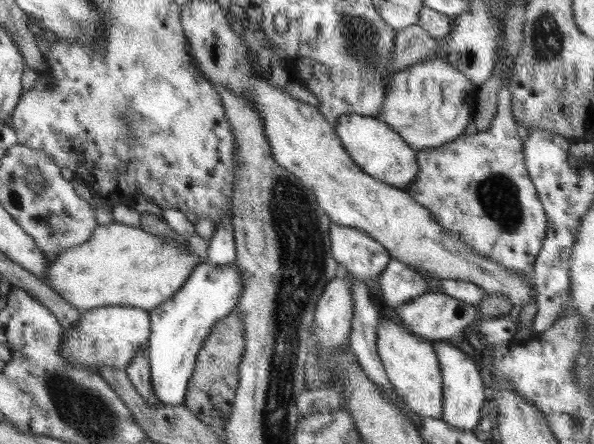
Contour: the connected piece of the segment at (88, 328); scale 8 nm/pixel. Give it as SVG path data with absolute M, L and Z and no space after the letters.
M105 306L86 312L73 330L64 331L64 349L61 357L93 370L99 366L126 369L131 359L148 344L151 336L149 312L131 306Z

